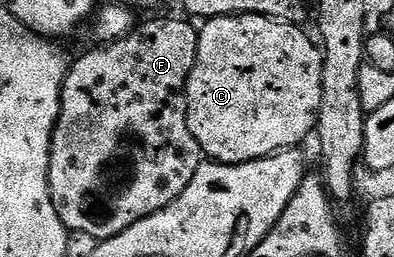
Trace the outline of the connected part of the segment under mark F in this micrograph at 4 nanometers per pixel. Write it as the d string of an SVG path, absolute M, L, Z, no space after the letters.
M155 18L152 22L140 21L134 30L130 30L124 38L116 42L91 48L88 54L83 54L74 63L70 63L67 75L63 77L63 91L61 92L61 104L59 105L59 121L55 123L55 131L51 137L51 159L49 160L49 188L51 189L51 203L57 212L57 216L67 227L68 231L89 232L89 236L98 238L112 238L117 232L125 232L137 220L145 220L153 212L165 208L193 180L201 161L201 151L197 140L189 132L187 127L187 112L185 109L185 91L187 77L197 56L197 44L199 43L199 30L191 27L189 23L182 22L179 18Z

